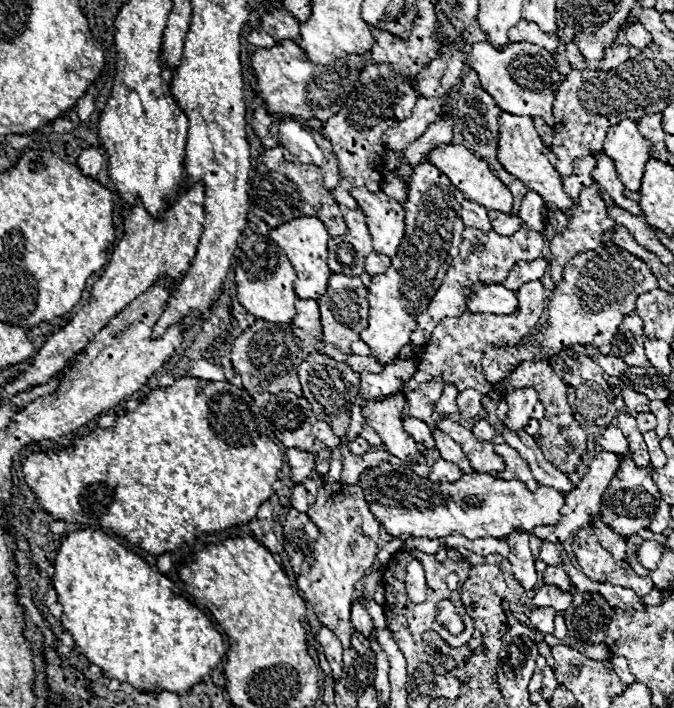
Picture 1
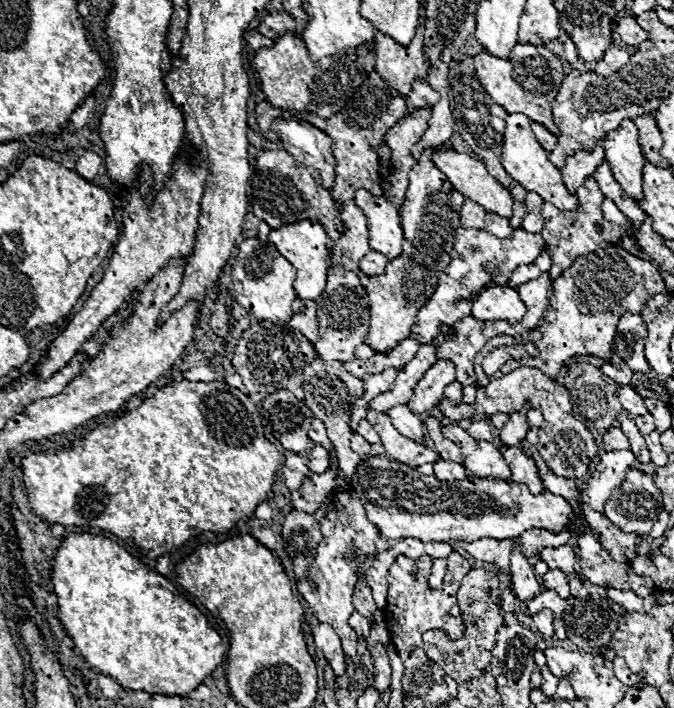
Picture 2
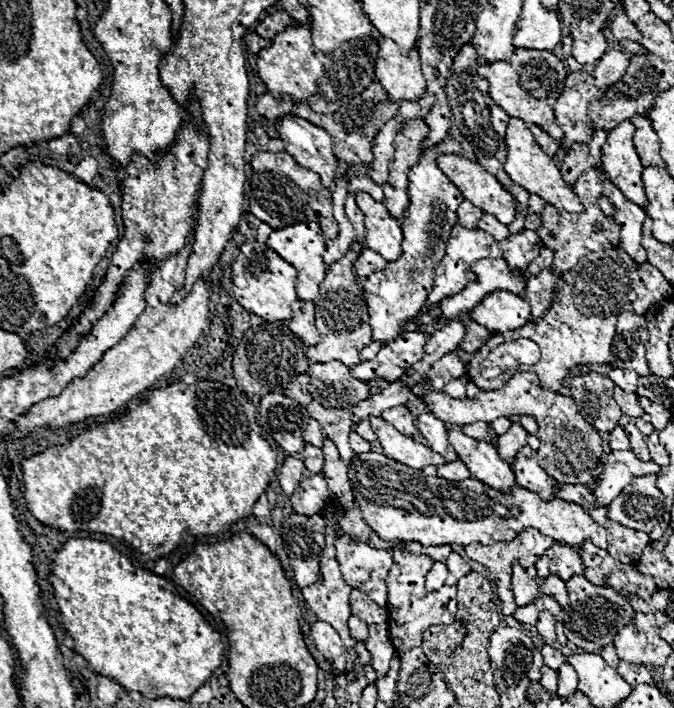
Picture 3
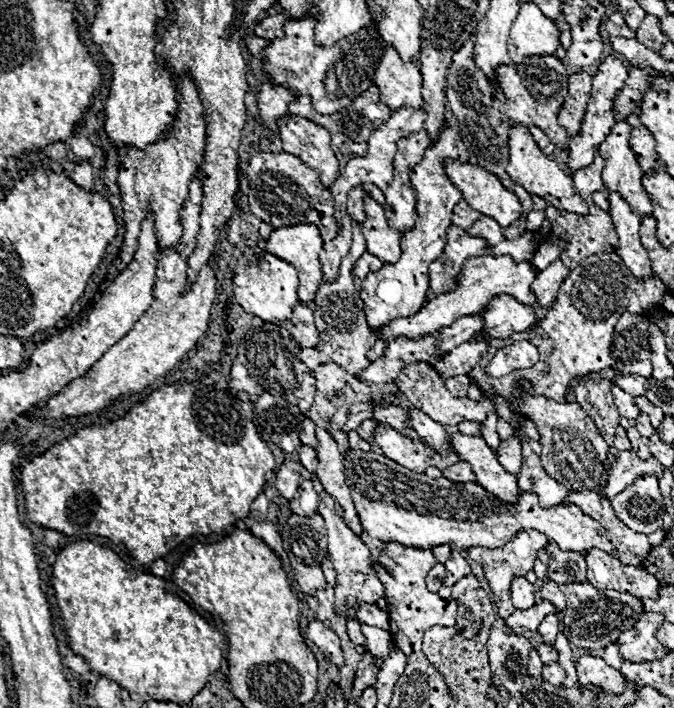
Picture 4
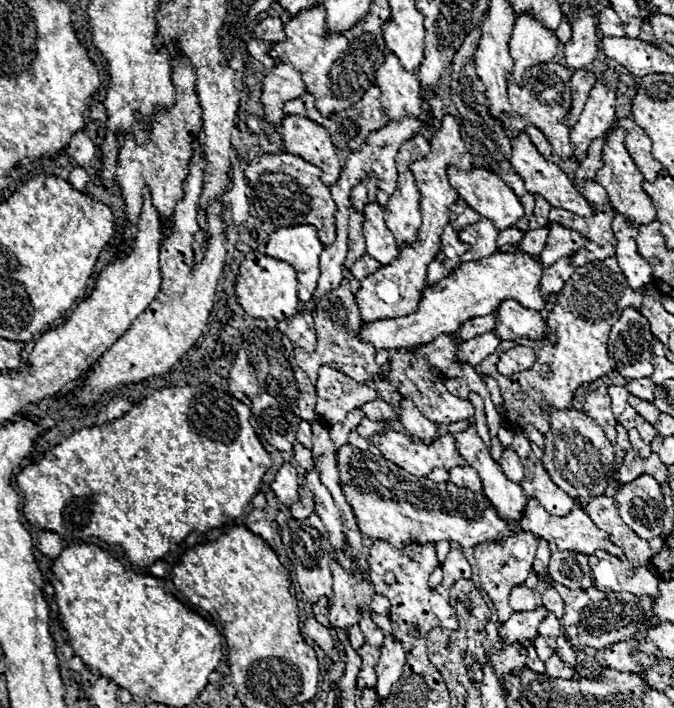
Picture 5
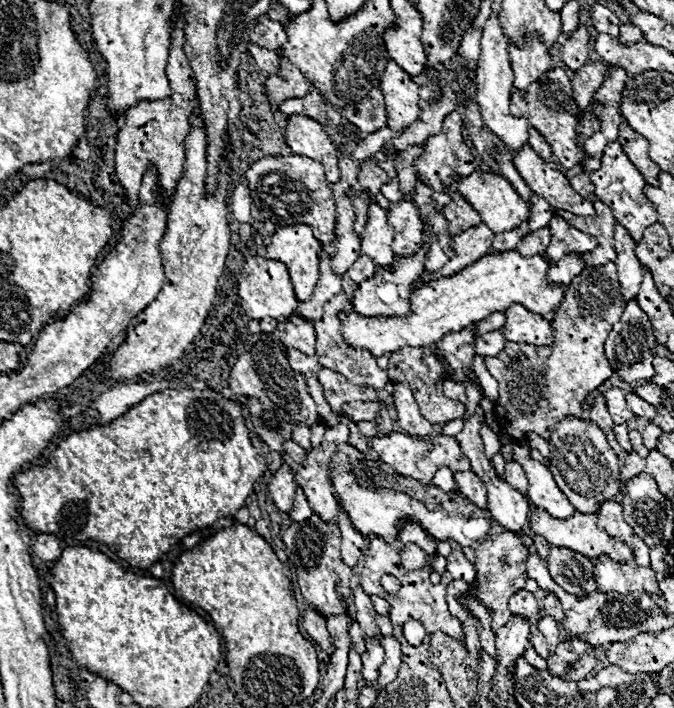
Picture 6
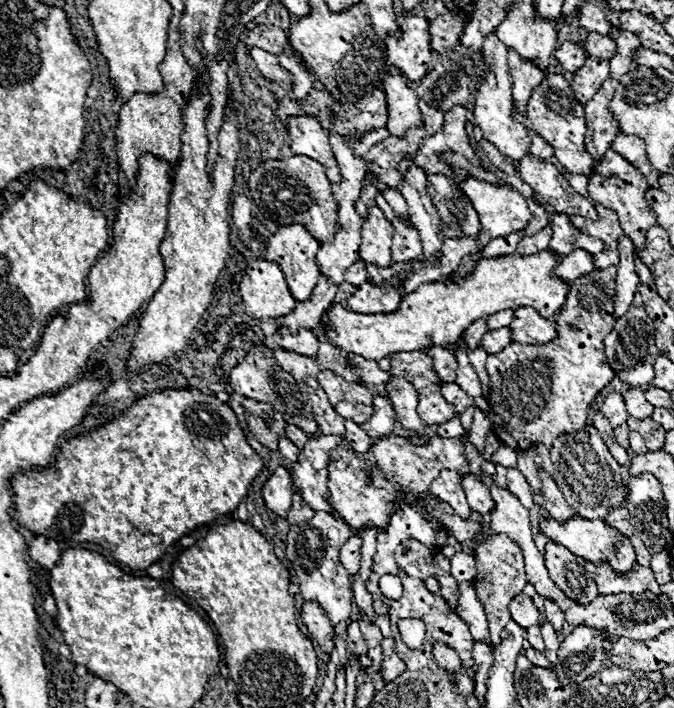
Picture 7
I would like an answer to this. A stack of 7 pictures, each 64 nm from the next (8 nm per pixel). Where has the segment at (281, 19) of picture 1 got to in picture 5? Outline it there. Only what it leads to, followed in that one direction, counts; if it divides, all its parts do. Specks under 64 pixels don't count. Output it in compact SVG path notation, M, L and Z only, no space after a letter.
M264 18L256 28L254 28L254 38L262 40L262 42L284 42L286 34L282 30L282 20L280 18Z

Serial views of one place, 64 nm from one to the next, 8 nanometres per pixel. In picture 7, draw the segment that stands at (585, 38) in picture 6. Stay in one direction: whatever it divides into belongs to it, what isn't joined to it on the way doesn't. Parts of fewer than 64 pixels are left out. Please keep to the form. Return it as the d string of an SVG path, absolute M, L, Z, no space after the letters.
M560 44L560 48L556 48L554 52L554 58L564 70L576 72L578 68L582 68L586 54L582 52L582 48L578 48L578 44Z

